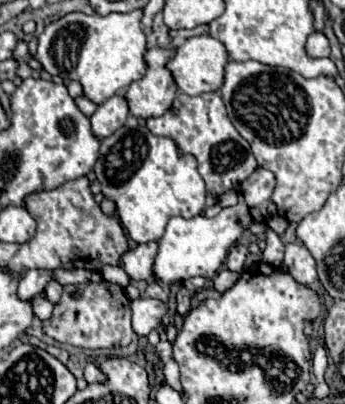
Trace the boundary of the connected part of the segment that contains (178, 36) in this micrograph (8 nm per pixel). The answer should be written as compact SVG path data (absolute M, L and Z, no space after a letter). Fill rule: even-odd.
M203 26L203 28L195 28L195 30L170 30L169 33L172 37L172 46L177 47L185 42L185 38L195 36L195 34L203 34L203 32L207 32L207 26Z

